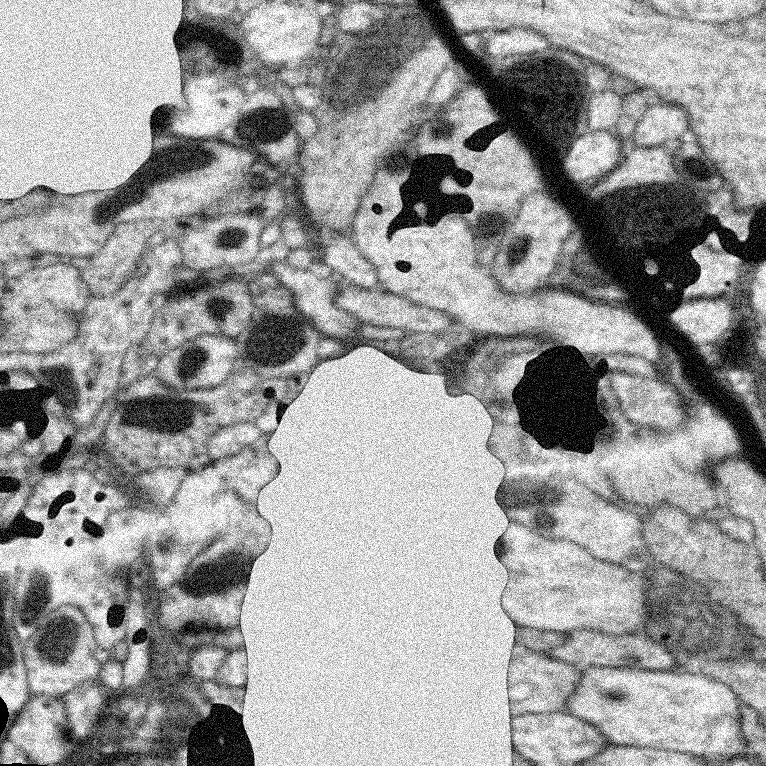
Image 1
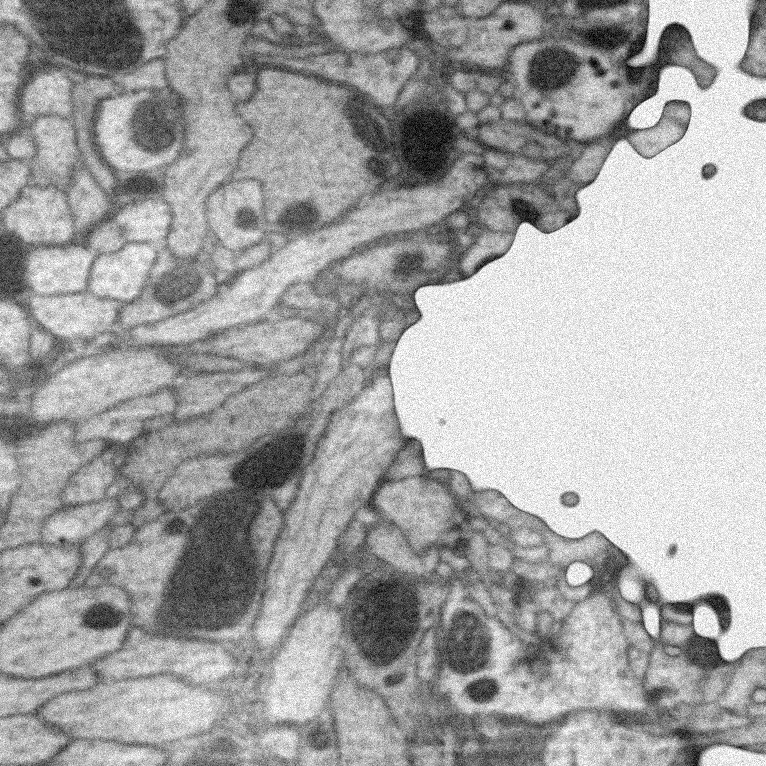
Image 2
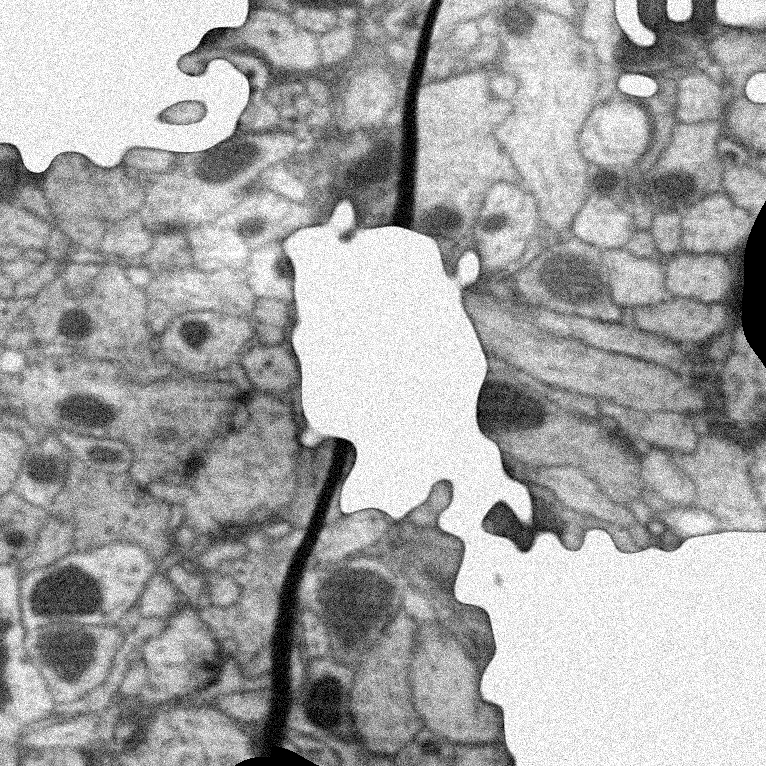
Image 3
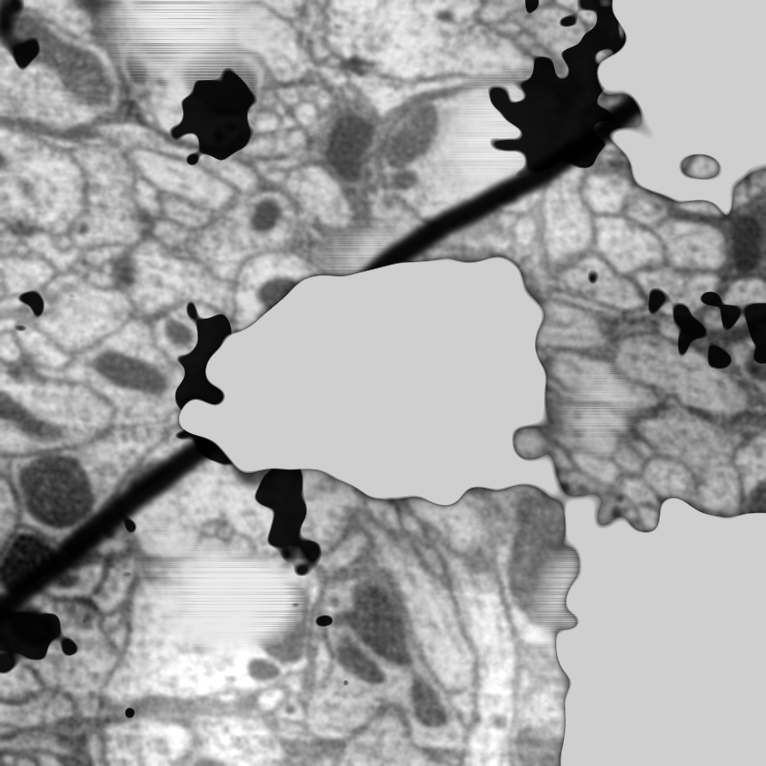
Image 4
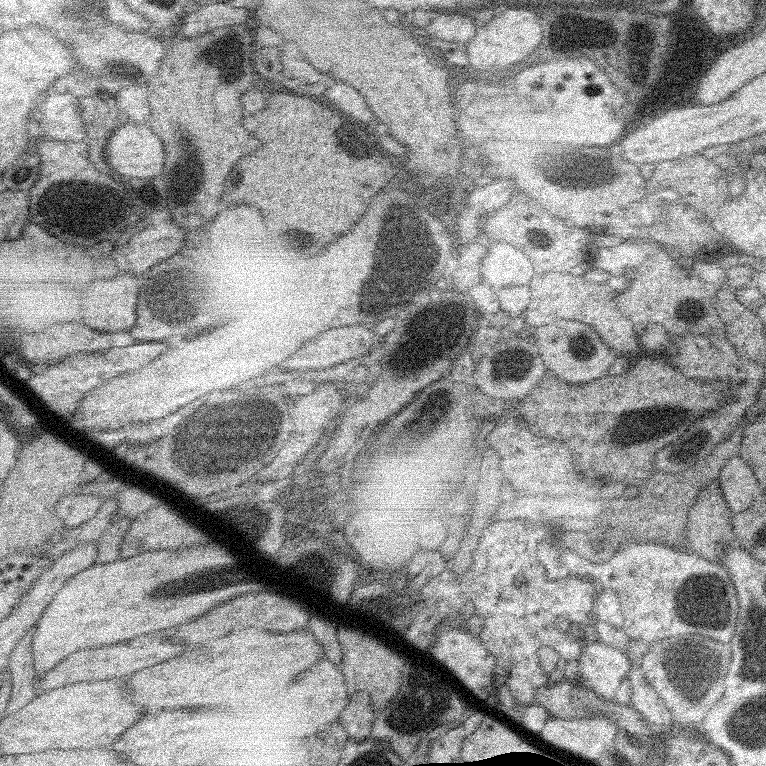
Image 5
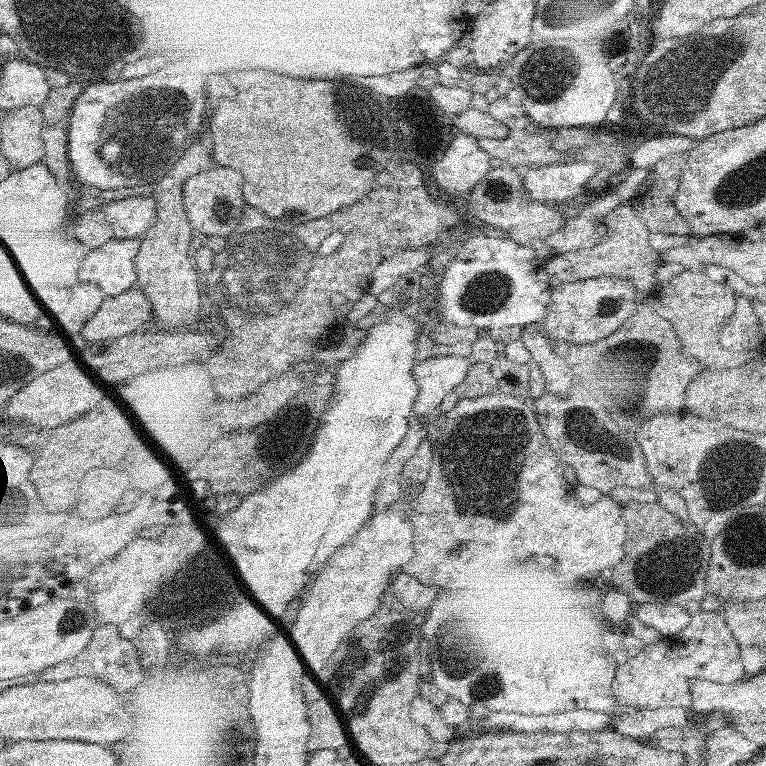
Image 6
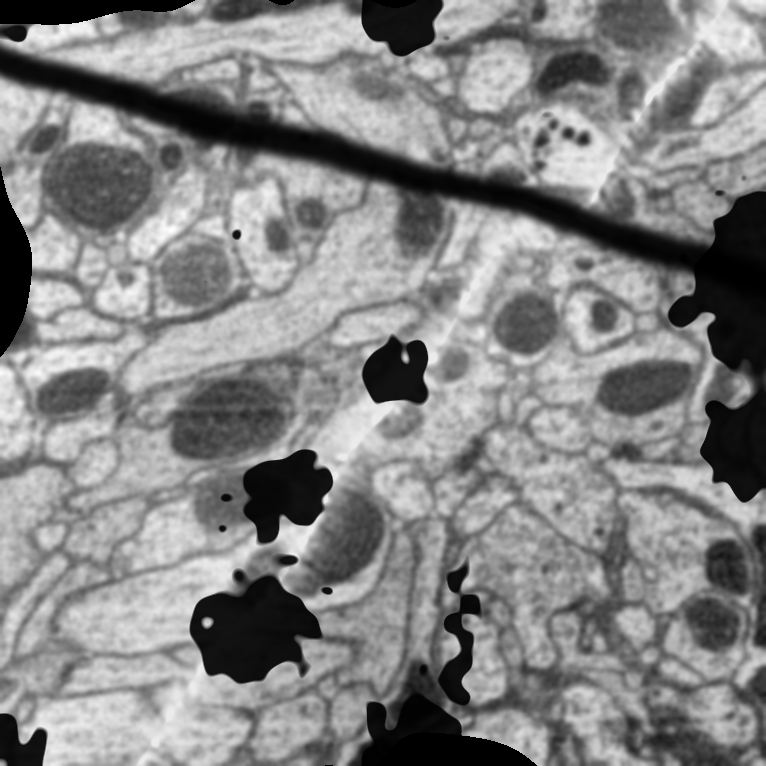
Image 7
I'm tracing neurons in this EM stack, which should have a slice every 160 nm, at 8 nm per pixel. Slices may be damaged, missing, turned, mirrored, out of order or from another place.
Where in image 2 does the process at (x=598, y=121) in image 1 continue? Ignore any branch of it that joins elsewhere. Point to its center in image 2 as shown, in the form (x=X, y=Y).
(x=151, y=76)

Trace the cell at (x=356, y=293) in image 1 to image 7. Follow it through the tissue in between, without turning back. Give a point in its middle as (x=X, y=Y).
(x=355, y=329)

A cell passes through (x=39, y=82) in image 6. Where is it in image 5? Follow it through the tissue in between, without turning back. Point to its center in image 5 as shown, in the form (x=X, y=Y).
(x=60, y=119)

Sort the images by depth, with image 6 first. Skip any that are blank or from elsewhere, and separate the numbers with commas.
6, 4, 2, 3, 5, 7, 1

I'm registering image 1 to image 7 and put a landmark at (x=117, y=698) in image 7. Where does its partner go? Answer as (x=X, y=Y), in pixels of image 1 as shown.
(x=649, y=684)

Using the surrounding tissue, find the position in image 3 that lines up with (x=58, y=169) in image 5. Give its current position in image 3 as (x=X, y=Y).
(x=688, y=152)

